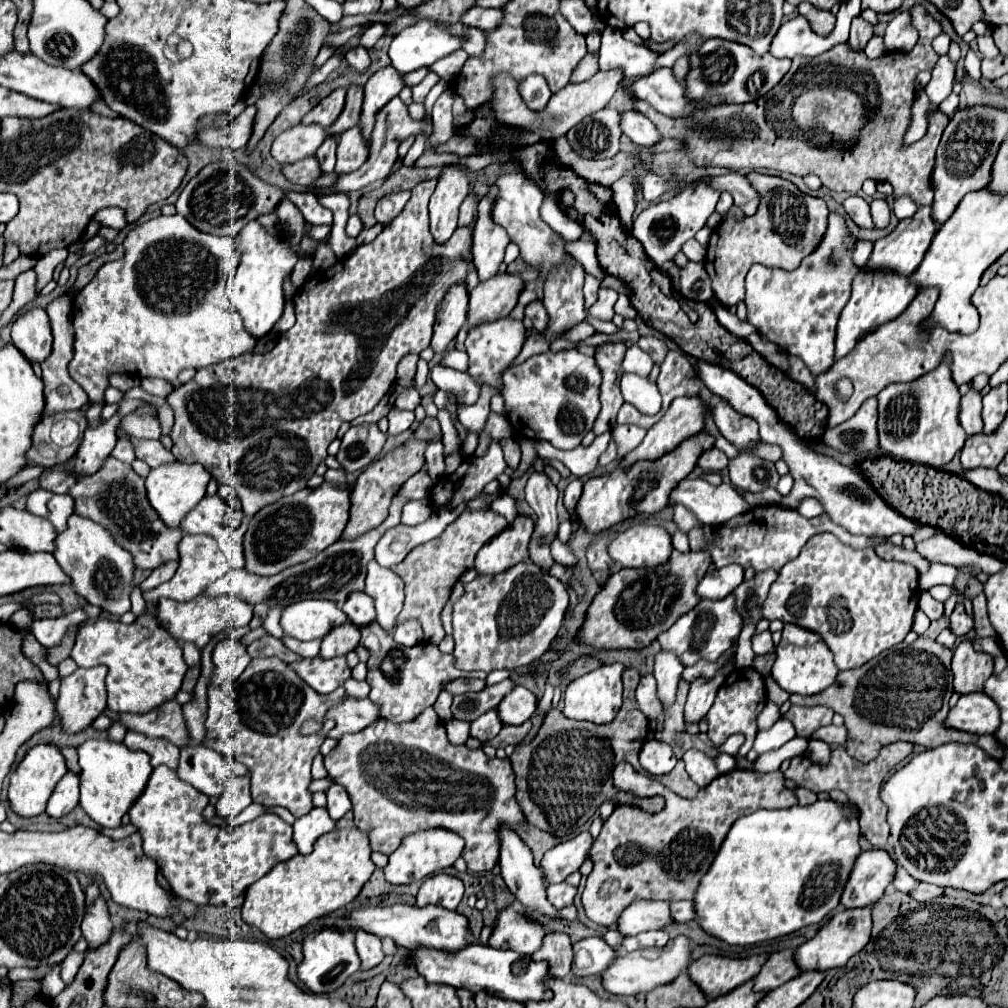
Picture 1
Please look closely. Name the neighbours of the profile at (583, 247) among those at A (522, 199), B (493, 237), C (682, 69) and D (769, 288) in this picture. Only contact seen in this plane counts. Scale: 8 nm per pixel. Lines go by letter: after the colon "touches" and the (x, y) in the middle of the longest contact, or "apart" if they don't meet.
A: touches (566, 251)
B: apart
C: apart
D: apart

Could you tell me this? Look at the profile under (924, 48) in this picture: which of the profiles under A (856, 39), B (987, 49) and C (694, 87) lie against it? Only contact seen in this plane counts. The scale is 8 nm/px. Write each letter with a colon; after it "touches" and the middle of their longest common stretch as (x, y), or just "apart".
A: touches (853, 49)
B: apart
C: touches (766, 93)

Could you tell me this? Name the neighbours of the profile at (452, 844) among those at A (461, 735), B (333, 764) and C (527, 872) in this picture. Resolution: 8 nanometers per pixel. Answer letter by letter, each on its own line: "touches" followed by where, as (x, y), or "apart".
A: apart
B: touches (432, 828)
C: apart

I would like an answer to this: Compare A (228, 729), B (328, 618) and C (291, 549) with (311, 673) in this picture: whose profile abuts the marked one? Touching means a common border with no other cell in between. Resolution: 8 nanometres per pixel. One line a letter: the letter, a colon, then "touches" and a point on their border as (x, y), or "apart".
A: touches (308, 684)
B: apart
C: apart

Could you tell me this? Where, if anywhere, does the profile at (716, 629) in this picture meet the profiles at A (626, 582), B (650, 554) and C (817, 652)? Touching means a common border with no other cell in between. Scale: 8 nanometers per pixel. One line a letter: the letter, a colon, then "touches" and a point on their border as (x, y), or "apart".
A: touches (677, 620)
B: apart
C: apart

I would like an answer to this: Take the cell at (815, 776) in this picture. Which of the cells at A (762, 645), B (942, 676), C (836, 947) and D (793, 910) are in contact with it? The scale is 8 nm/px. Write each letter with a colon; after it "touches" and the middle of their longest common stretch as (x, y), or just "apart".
A: apart
B: touches (878, 753)
C: apart
D: touches (859, 827)

